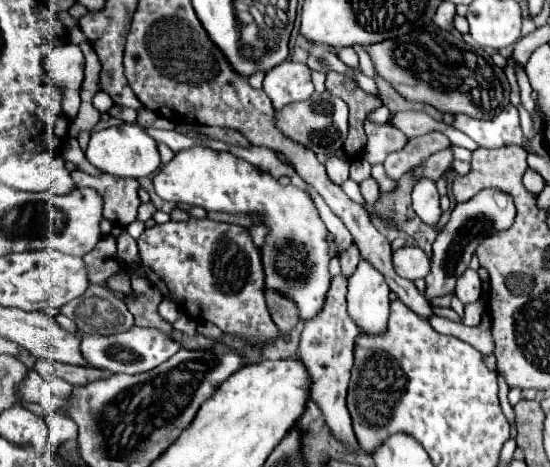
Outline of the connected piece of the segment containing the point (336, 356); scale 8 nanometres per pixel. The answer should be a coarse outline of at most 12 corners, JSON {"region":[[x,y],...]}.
{"region":[[347,277],[305,323],[299,359],[339,443],[357,449],[347,383],[359,335]]}

